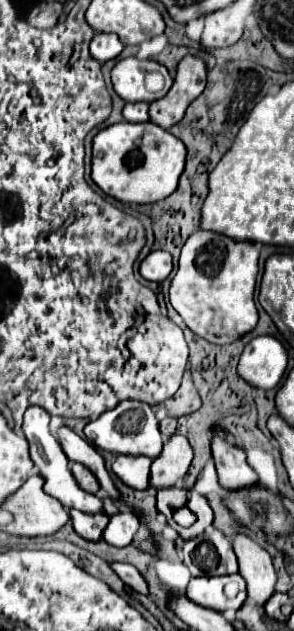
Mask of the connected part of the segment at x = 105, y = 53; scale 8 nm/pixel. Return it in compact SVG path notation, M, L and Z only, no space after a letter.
M96 33L94 39L90 41L90 53L100 63L118 57L122 49L124 49L122 41L118 41L118 37L114 37L112 33Z

